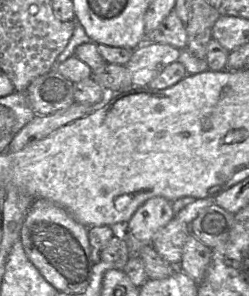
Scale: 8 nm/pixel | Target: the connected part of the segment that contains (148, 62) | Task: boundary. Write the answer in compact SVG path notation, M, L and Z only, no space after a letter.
M146 41L133 50L126 67L131 75L131 85L147 87L151 80L167 65L177 61L180 49L169 44Z

